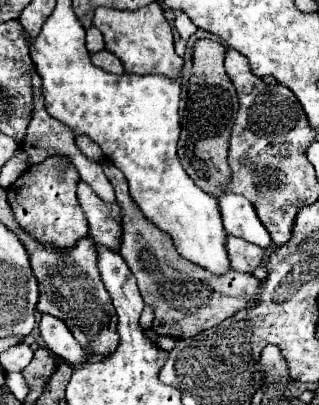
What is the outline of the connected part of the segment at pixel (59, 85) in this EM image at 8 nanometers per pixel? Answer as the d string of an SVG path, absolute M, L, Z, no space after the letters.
M50 16L42 26L40 36L36 36L30 56L38 76L42 78L46 112L66 124L74 136L88 136L102 148L106 160L124 172L130 186L130 196L142 214L162 232L172 236L172 242L182 258L192 264L200 264L216 276L222 276L232 270L226 250L228 234L244 238L246 242L266 250L272 244L272 238L258 220L250 200L232 192L220 196L218 200L208 196L192 182L176 156L180 136L178 104L182 74L176 78L158 74L108 74L90 62L84 36L86 32L76 16Z

